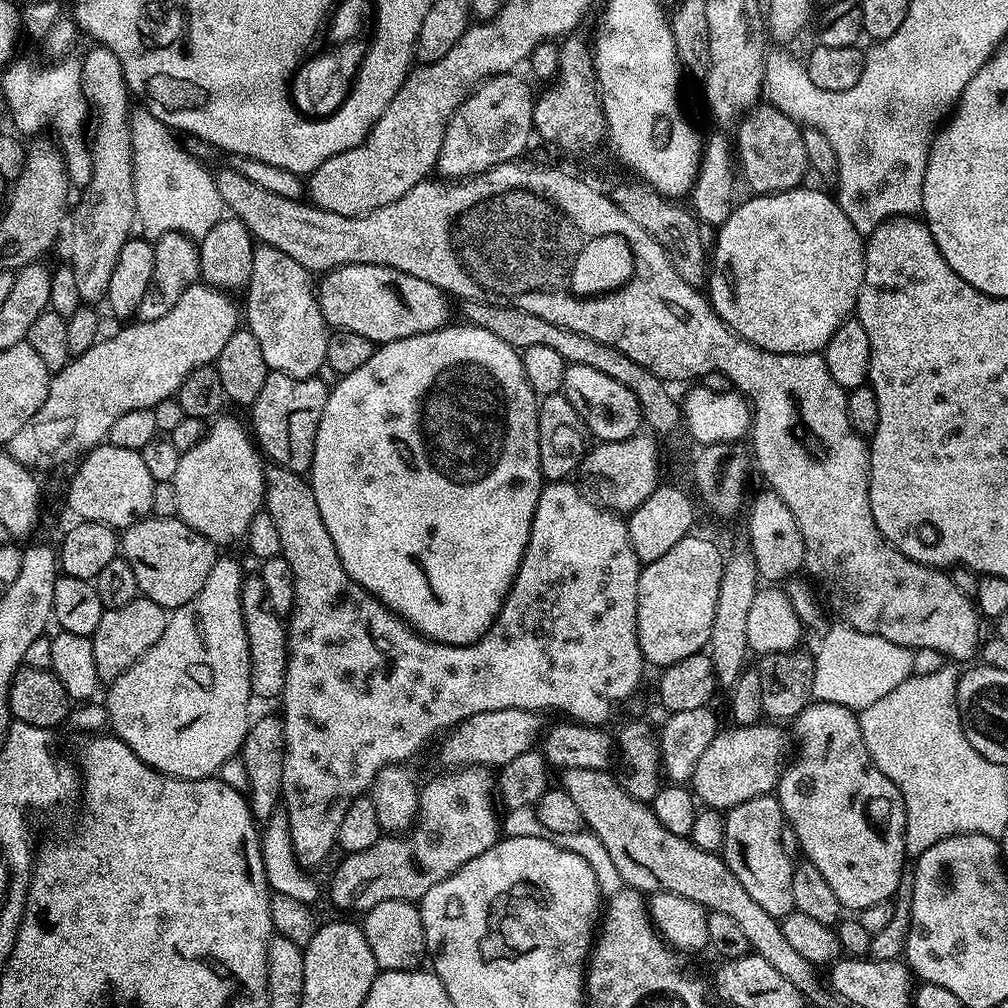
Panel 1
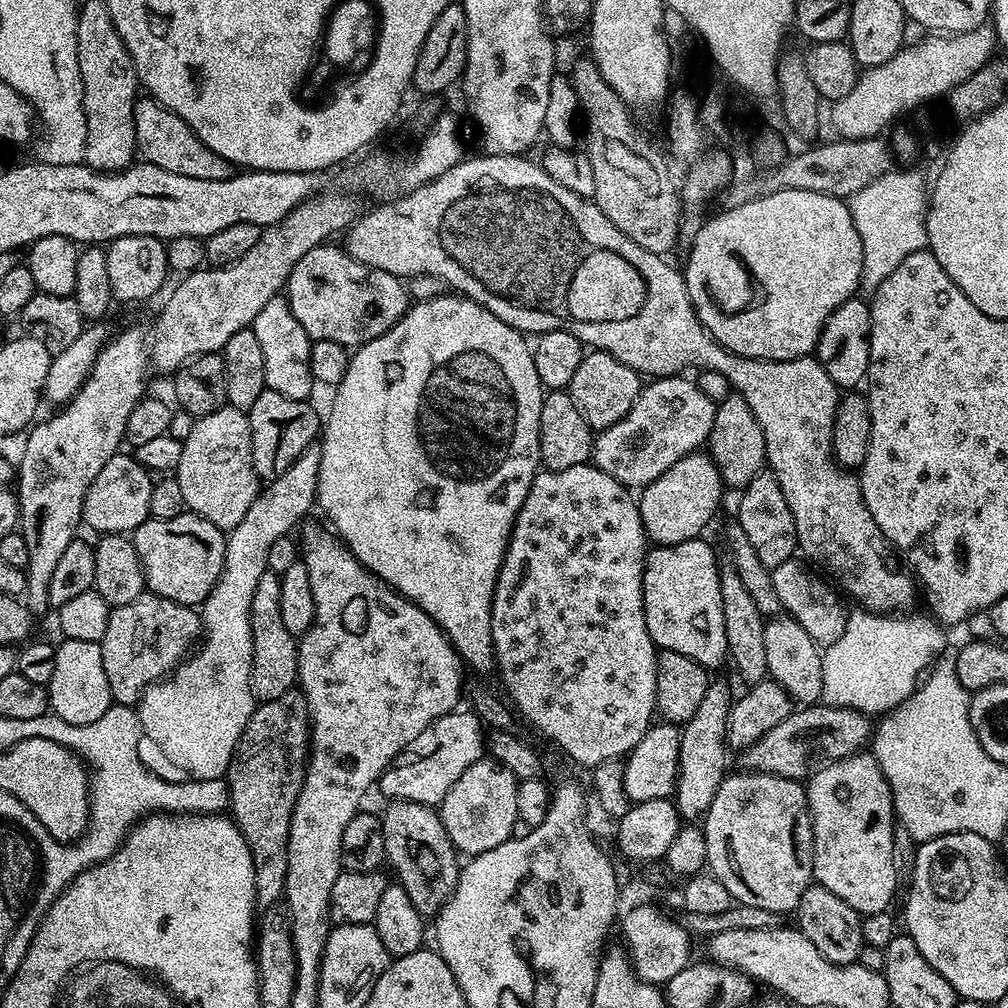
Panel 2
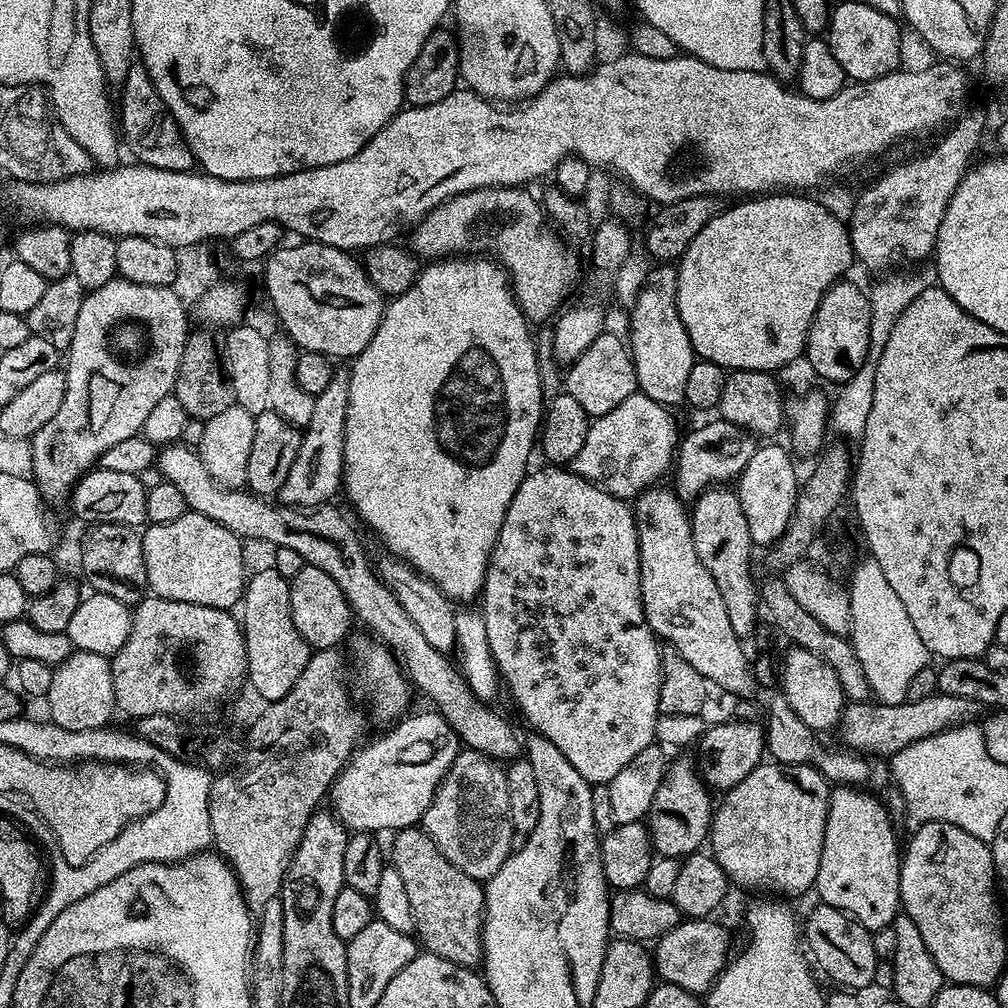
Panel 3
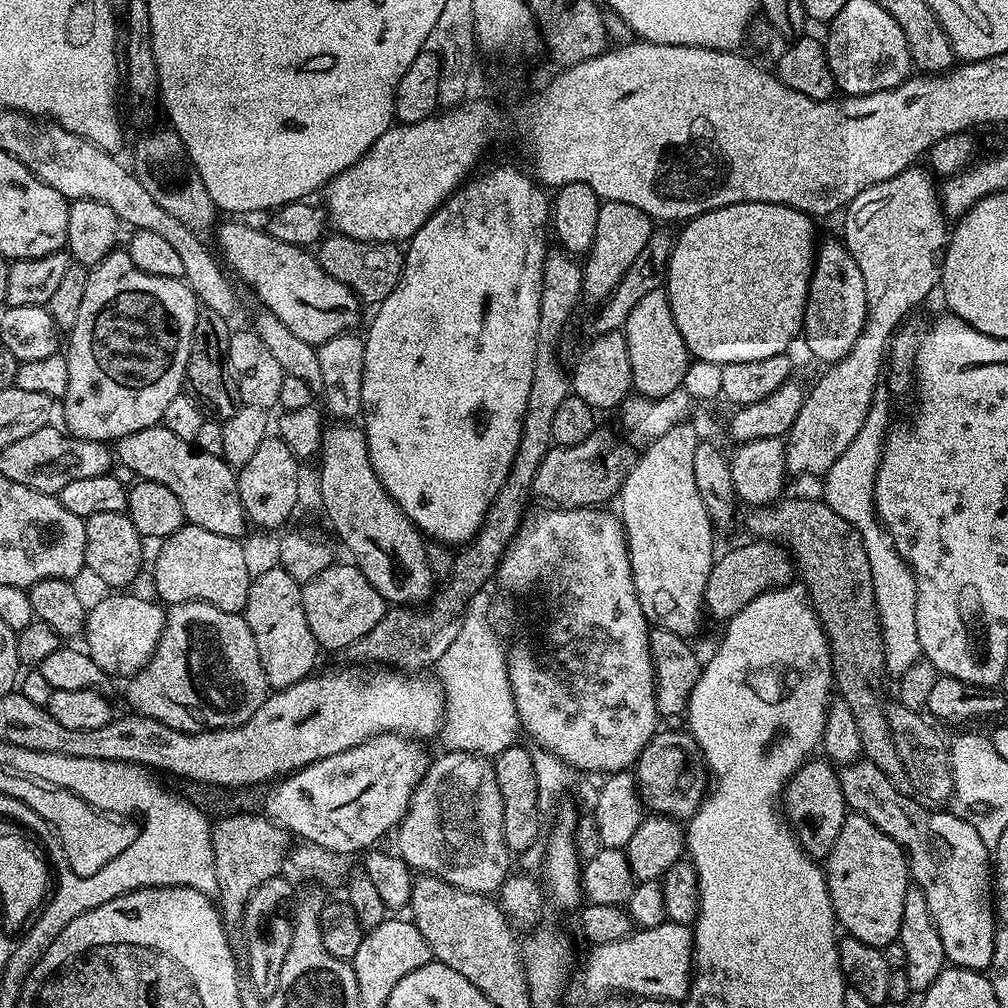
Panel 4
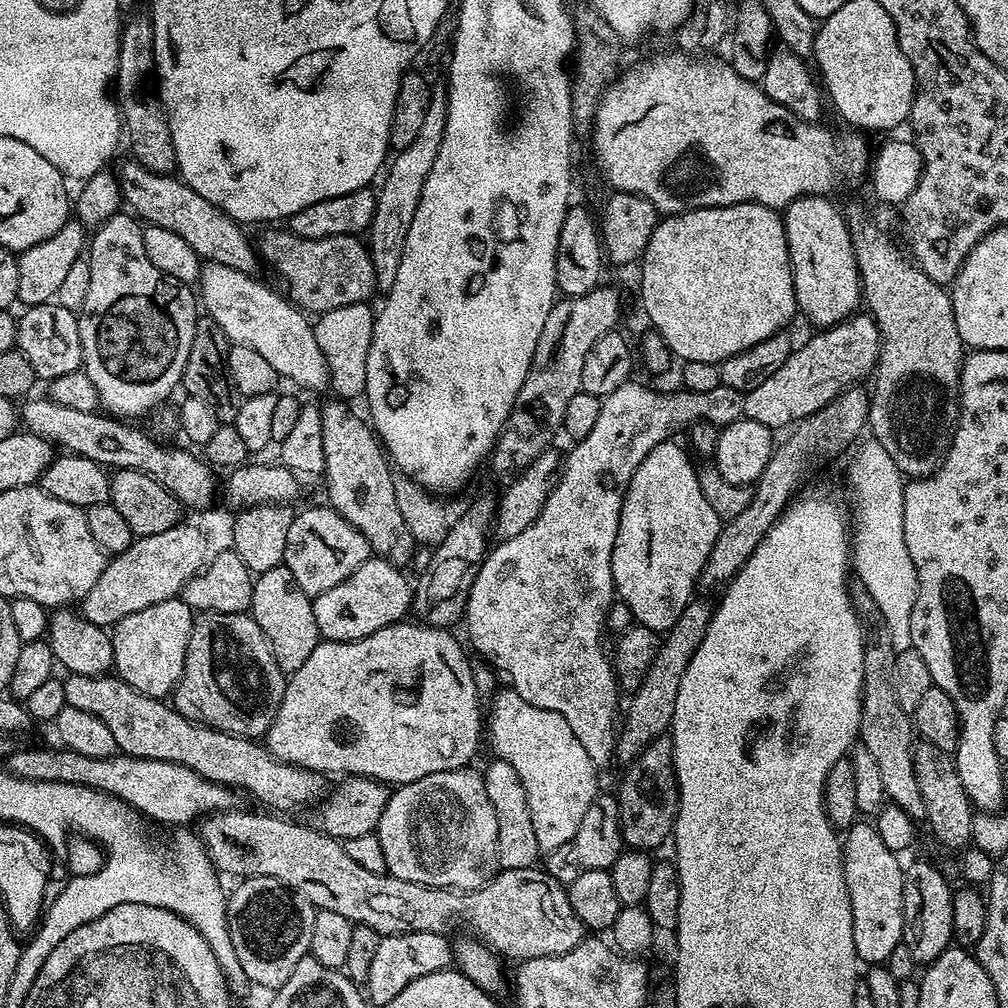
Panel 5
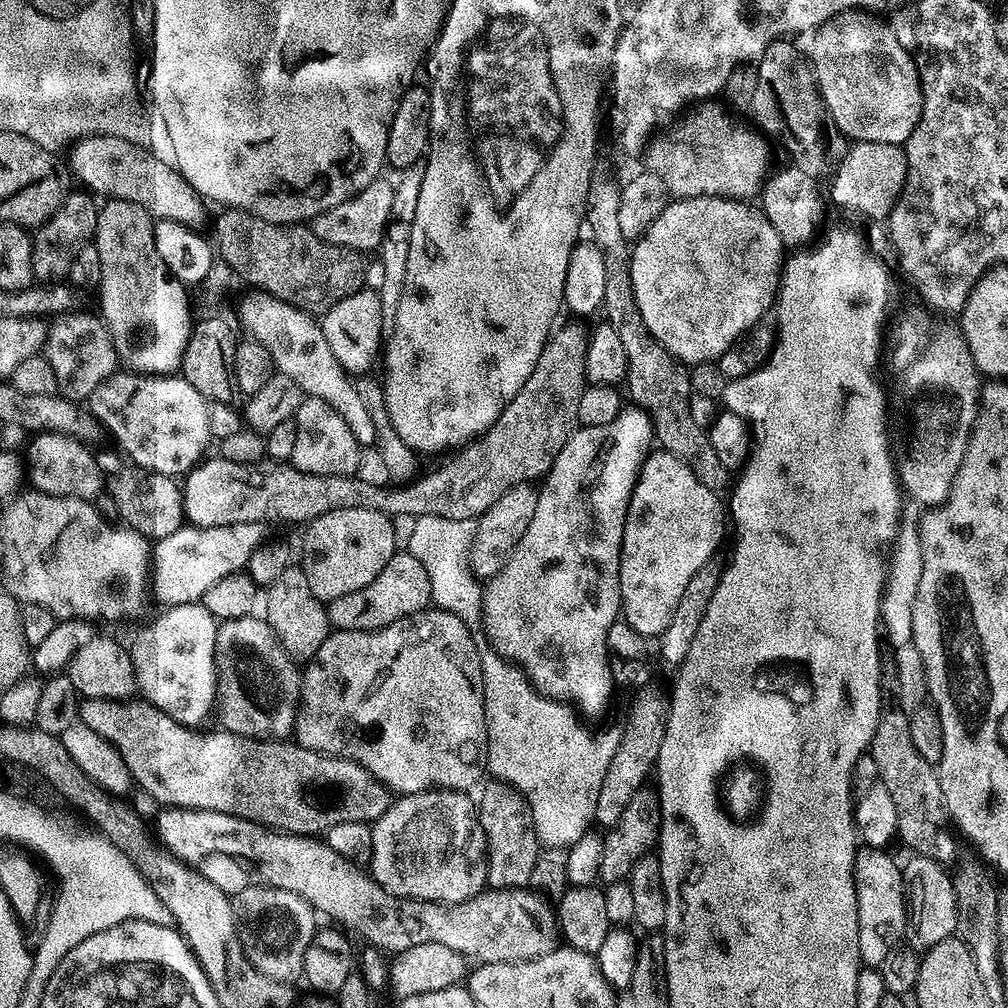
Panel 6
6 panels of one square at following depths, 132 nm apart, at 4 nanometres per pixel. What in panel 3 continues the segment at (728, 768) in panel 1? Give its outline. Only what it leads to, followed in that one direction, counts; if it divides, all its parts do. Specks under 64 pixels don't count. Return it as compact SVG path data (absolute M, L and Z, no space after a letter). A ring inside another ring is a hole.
M937 694L921 700L907 699L903 704L882 704L879 702L852 702L840 715L838 733L844 739L843 747L857 754L884 756L890 758L896 752L906 750L922 738L956 728L960 724L970 724L981 719L982 706L970 698Z

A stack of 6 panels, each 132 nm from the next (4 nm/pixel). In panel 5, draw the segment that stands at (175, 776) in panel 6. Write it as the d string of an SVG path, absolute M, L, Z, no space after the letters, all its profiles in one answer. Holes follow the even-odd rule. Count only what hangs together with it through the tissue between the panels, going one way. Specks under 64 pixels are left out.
M68 674L63 682L67 707L86 710L86 714L102 718L123 755L181 764L210 782L225 784L241 793L249 792L258 803L265 804L260 806L280 814L292 814L288 812L307 804L317 805L330 791L329 777L325 773L282 762L263 743L247 736L231 736L229 732L219 732L205 724L194 724L163 699L134 690L134 686L115 675Z

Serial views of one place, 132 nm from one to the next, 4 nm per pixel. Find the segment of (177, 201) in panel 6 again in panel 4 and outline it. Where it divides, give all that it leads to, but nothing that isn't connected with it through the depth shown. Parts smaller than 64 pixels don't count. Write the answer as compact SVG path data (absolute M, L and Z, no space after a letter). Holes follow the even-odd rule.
M236 218L229 220L232 220L229 224L219 225L214 236L214 240L220 243L219 255L229 269L232 267L256 291L257 298L264 303L261 305L272 312L274 318L278 318L278 322L282 322L282 326L286 326L286 330L294 334L294 338L302 338L302 342L319 346L325 344L331 336L337 336L339 332L355 329L355 324L360 320L361 301L337 278L324 272L317 257L309 249L290 246L290 242L278 242L278 238L274 238L263 227L239 224L236 221L239 219Z

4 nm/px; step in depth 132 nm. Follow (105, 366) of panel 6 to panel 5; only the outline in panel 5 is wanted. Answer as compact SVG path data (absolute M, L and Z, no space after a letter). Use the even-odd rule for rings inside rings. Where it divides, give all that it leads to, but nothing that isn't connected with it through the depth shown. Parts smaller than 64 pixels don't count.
M55 302L34 304L23 311L19 313L16 326L16 348L30 358L30 366L34 366L37 377L51 382L54 378L62 378L62 374L81 371L84 355L77 313Z

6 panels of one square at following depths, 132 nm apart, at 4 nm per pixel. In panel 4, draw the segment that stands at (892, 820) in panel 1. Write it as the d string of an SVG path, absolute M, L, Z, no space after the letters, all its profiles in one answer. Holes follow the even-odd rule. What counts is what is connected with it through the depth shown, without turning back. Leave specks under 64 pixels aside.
M845 815L832 853L826 858L826 875L839 927L847 935L881 950L898 939L902 902L910 886L908 858L899 844L882 834L882 830L864 816Z

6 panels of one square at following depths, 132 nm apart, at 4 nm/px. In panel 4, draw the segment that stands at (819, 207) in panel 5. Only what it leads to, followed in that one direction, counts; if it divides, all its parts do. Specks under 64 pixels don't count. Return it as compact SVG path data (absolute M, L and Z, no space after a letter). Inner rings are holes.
M843 239L821 243L816 250L808 283L802 344L804 340L805 346L821 360L821 365L836 364L854 350L862 326L866 326L866 282L862 282L862 270L858 270L858 262L854 262Z

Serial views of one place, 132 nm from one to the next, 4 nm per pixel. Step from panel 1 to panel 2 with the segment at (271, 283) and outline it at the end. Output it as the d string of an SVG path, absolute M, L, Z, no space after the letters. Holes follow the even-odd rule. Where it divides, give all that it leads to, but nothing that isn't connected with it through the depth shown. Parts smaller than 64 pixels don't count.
M278 294L258 310L251 326L254 338L258 338L258 343L262 346L262 358L266 366L265 388L274 390L282 394L285 398L294 400L308 400L311 397L314 381L310 374L309 358L312 341L302 330L302 322L294 318L290 310L287 299Z

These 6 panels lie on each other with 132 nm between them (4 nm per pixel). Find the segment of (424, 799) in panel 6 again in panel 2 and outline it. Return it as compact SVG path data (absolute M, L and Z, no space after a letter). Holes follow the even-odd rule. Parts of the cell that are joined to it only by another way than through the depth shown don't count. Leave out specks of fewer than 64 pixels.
M485 758L474 762L474 766L470 766L470 770L466 770L466 774L462 774L462 778L458 778L454 786L450 786L444 801L438 806L438 811L442 818L442 826L446 826L446 834L452 845L456 847L457 853L464 855L465 852L465 857L471 858L486 850L494 850L496 844L511 837L512 827L518 814L517 783L516 776L510 774L506 766L502 766L497 760Z

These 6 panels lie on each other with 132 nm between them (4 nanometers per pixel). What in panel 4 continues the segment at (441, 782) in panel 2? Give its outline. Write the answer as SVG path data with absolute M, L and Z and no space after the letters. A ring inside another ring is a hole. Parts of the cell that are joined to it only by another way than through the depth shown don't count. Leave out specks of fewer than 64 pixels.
M387 732L350 750L342 750L342 754L307 764L305 768L269 783L263 789L263 815L268 817L270 823L279 825L293 837L301 836L301 841L317 844L337 854L363 853L380 842L388 831L389 835L404 819L410 798L422 782L430 763L430 755L424 748L427 747L419 740Z

